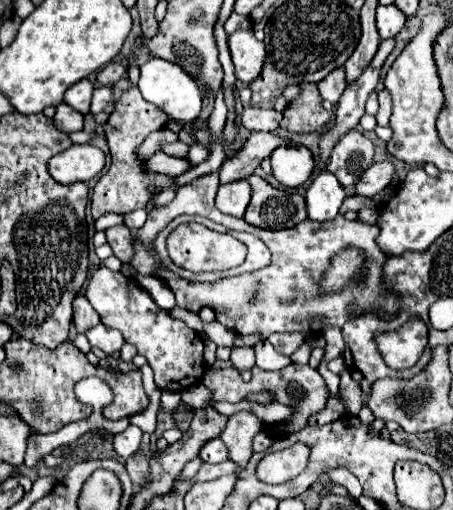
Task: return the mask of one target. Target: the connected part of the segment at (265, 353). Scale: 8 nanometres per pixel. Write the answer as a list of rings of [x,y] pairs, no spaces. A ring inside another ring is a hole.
[[[261,340],[253,348],[255,348],[255,356],[257,356],[257,366],[263,370],[281,370],[283,366],[291,364],[291,358],[279,354],[267,340]]]

